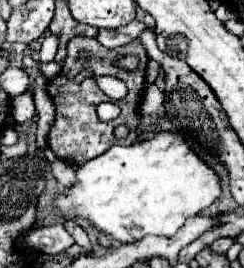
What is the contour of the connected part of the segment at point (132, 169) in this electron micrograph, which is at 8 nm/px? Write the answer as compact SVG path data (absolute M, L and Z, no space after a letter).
M158 132L130 146L112 146L104 156L80 164L76 170L76 184L64 190L56 198L56 204L62 214L88 218L96 230L122 244L132 244L148 234L174 236L186 218L208 208L220 192L218 174L180 134Z

